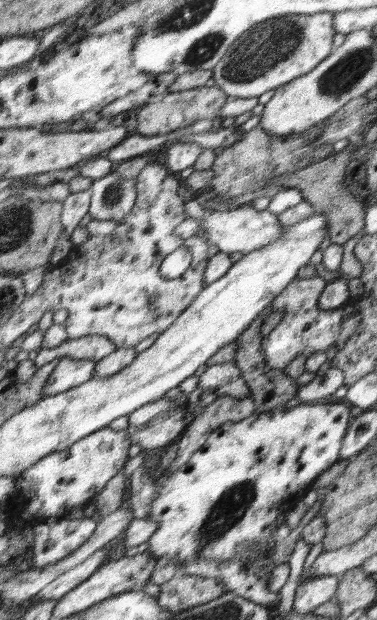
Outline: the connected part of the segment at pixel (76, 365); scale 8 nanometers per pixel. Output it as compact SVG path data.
M62 357L60 365L56 367L48 386L46 386L46 396L56 396L90 382L95 377L96 365L97 361L95 360Z

